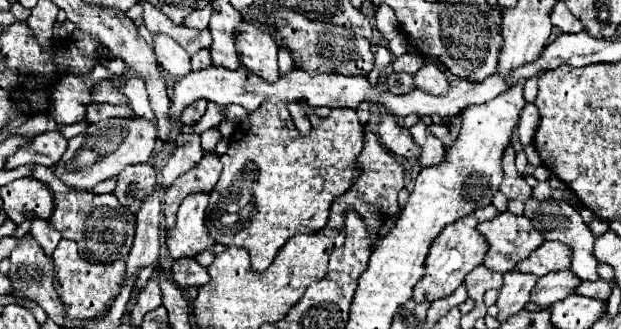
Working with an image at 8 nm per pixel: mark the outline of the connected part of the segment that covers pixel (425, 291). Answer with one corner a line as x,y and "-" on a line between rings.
487,205
487,209
477,209
477,213
471,213
471,217
463,217
463,221
455,221
455,225
447,225
439,233
439,237
433,241
429,255
427,255
425,277
413,289
413,299
417,303
419,301
431,303
435,299
443,299
451,295
463,283
465,275
483,263
483,257
487,253
487,239
481,233
477,233
477,225
497,215
499,211
493,205

